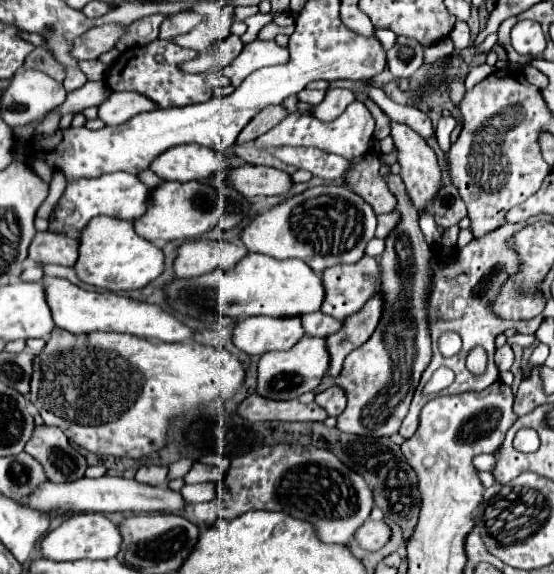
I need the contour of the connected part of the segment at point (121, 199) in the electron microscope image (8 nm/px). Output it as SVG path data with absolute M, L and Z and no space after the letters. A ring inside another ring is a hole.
M122 171L110 173L110 175L100 175L98 179L78 179L78 183L68 183L62 199L58 201L58 205L52 213L54 219L50 217L48 229L56 231L56 233L76 235L90 223L92 217L98 217L98 215L134 221L148 211L150 195L152 195L152 189L148 185L144 185L136 175L122 173Z

